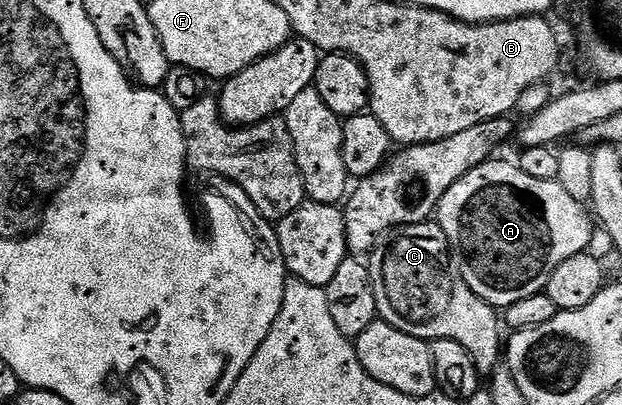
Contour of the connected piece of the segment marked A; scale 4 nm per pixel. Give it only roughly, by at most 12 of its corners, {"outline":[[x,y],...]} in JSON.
{"outline":[[489,159],[441,198],[457,272],[505,310],[605,287],[592,213]]}

